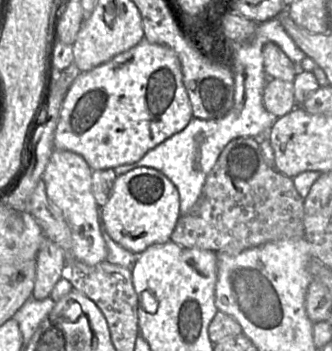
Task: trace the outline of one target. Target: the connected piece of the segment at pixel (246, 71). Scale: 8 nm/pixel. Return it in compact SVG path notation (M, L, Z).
M278 19L257 23L254 37L247 43L235 43L229 39L228 43L233 51L231 65L235 88L234 103L230 111L222 118L212 120L193 117L182 131L148 151L138 162L114 168L117 177L138 167L153 168L163 173L177 188L180 216L186 214L198 200L206 176L231 140L239 137L254 138L264 131L269 131L278 119L270 114L263 104L263 91L269 80L264 69L263 49L265 45L267 43L276 44L294 63L296 75L304 71L298 64L306 57L306 54L287 34Z

